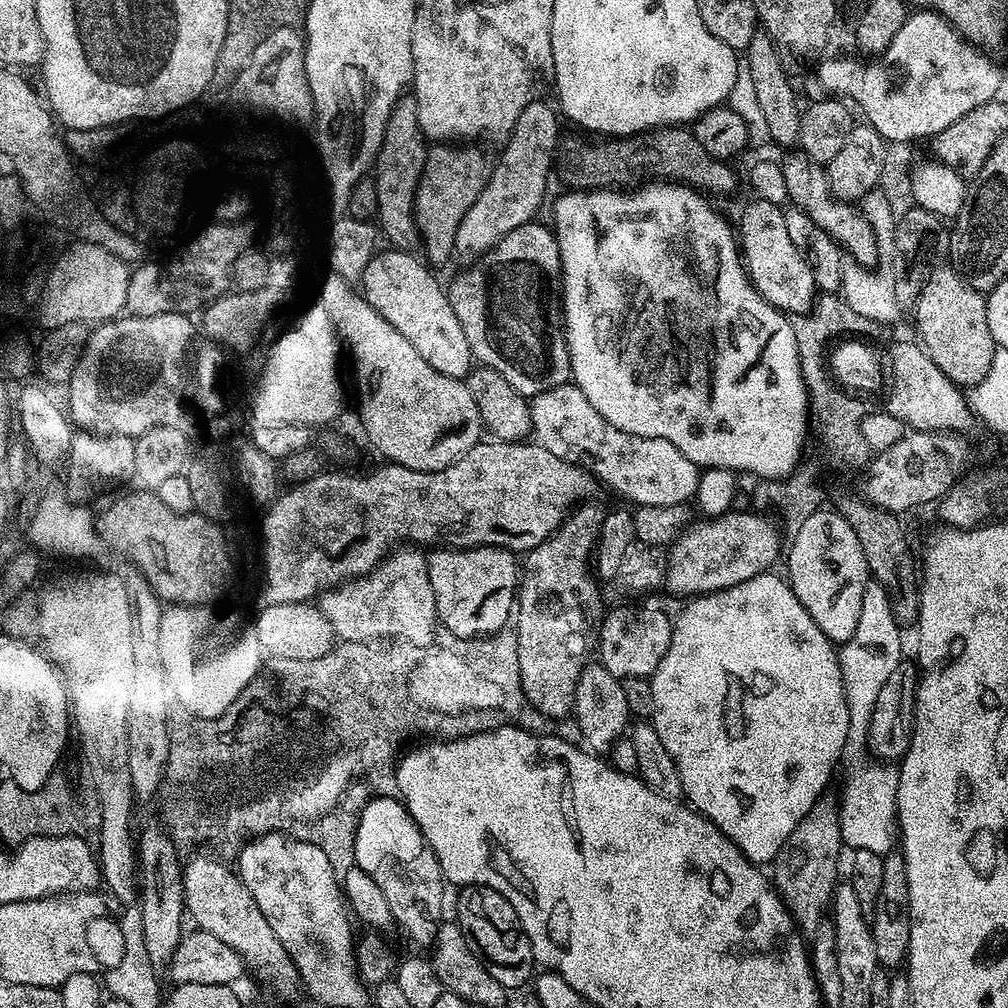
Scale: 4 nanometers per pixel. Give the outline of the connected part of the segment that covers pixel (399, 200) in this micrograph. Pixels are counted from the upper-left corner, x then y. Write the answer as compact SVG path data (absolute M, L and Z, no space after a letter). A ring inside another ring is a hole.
M408 94L396 103L396 109L390 116L384 142L374 165L374 183L379 223L385 237L393 240L396 246L412 246L418 240L416 222L416 190L424 177L428 165L428 149L422 126L418 122L418 106L415 95ZM384 223L384 228L383 224Z

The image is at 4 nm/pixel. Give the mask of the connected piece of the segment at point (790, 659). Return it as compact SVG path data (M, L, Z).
M769 570L750 578L746 582L738 582L721 592L709 592L706 596L689 599L685 603L688 605L681 610L680 617L678 615L675 617L672 625L670 650L666 650L666 658L662 658L662 662L658 662L658 670L654 670L654 674L650 677L654 692L654 712L650 723L654 726L654 730L658 730L658 738L662 738L662 746L666 746L666 750L670 750L670 758L674 758L674 766L678 766L678 774L682 778L682 790L687 803L701 816L705 816L714 826L718 826L718 830L722 834L726 834L726 838L730 838L740 847L740 853L751 864L757 866L771 865L772 860L778 854L778 850L782 850L782 846L787 844L790 834L794 834L798 822L802 822L802 818L806 818L806 814L815 806L816 801L825 795L824 787L827 786L828 779L831 778L832 771L836 768L836 763L838 765L841 763L844 747L846 746L846 734L850 730L850 710L846 710L846 694L842 690L842 670L840 669L837 645L828 640L826 634L822 634L822 630L818 630L818 622L814 622L814 618L810 618L810 614L806 614L806 606L802 606L802 602L798 602L792 585L788 583L787 579L783 575L775 576L774 573L775 571Z

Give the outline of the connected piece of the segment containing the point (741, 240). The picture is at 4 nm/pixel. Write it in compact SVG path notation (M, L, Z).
M757 198L750 200L740 216L740 228L738 224L738 247L749 280L760 291L762 298L766 298L768 304L773 304L781 312L785 314L811 312L818 296L818 289L811 266L798 250L798 246L790 242L784 208L774 202Z

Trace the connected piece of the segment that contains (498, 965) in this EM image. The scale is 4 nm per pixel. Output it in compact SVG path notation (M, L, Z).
M464 886L459 889L460 905L456 912L458 923L462 934L466 938L466 946L486 966L486 971L502 986L509 990L520 988L524 983L531 981L534 976L534 961L532 959L532 943L522 930L522 922L518 914L514 914L514 906L489 888L478 888L475 886Z

